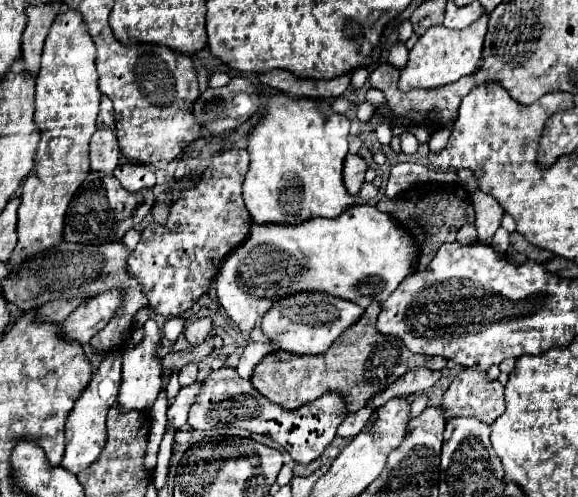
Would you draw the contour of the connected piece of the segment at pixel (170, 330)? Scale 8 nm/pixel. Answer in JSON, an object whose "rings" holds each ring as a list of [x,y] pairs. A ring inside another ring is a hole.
{"rings":[[[174,317],[174,319],[168,319],[162,327],[162,335],[170,341],[176,341],[176,335],[180,335],[184,329],[184,319],[182,317]]]}

